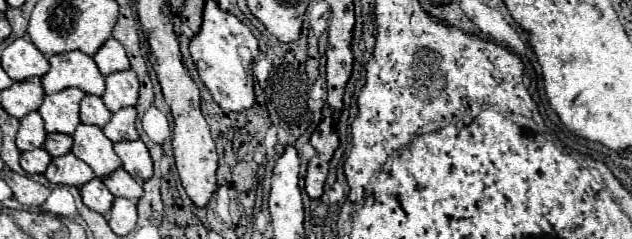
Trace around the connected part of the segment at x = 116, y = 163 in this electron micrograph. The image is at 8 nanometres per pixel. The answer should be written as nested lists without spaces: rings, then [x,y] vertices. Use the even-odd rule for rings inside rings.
[[[79,124],[73,132],[71,152],[89,164],[97,178],[103,178],[121,166],[121,160],[113,150],[113,142],[103,134],[99,126]]]

